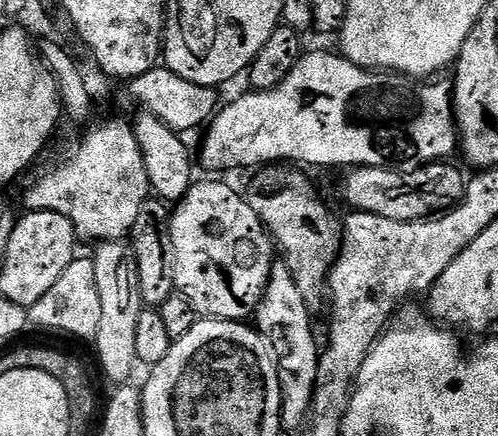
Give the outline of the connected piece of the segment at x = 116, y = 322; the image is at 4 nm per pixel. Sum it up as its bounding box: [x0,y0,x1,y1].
[90,241,142,383]

